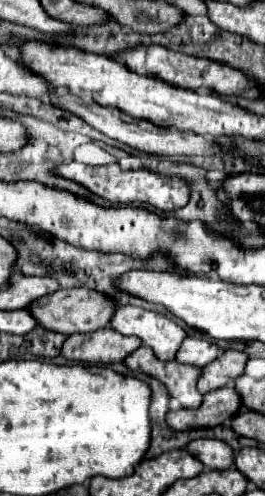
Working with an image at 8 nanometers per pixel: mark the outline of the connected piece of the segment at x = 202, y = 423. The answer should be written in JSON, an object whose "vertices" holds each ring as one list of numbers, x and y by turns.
{"vertices":[[231,387,217,389,213,393,204,396,203,403,198,409,181,409,181,411,169,411,165,421,175,431,187,431,195,427,215,427,223,421,231,419,235,411,241,407,239,395]]}

